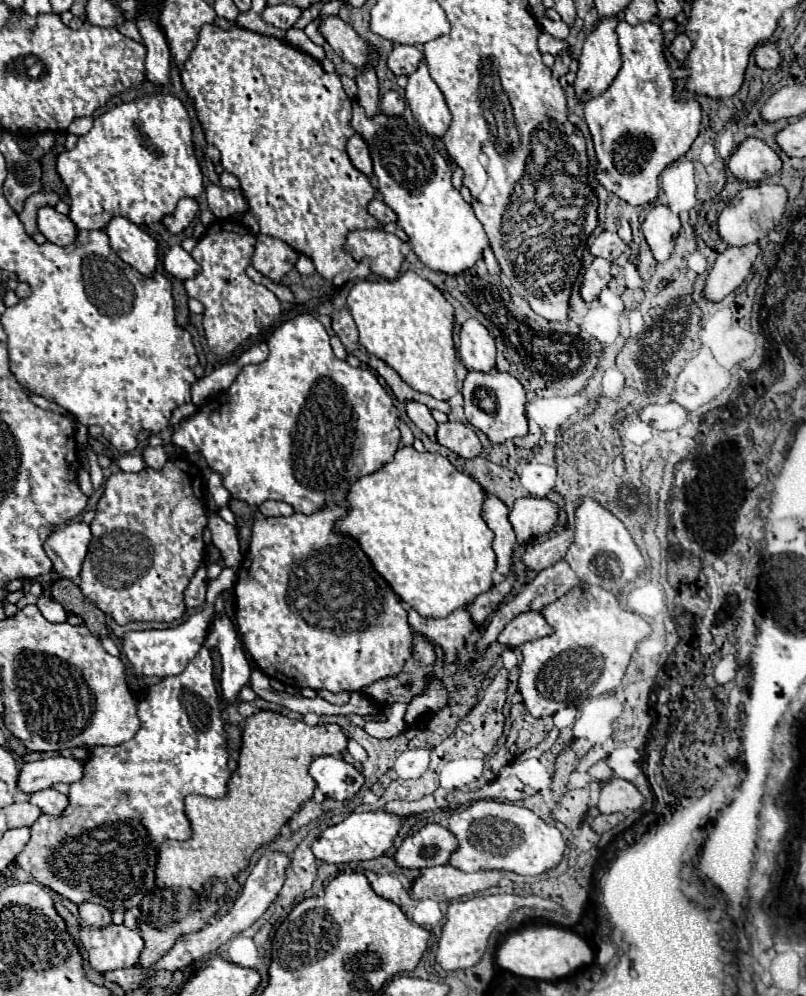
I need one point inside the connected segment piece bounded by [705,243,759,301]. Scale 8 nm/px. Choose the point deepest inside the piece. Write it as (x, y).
(732, 266)

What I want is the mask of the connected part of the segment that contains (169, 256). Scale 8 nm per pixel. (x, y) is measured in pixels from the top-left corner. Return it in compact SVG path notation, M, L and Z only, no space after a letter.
M173 245L165 255L163 255L163 269L177 277L179 281L191 279L197 275L199 265L193 261L193 257L181 247L181 245Z

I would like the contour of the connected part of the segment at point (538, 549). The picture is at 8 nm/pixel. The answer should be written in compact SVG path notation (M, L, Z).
M563 529L563 531L555 533L553 537L549 537L547 541L541 541L541 543L535 543L535 545L527 547L527 551L523 555L523 561L529 569L541 571L545 567L551 567L559 559L563 559L571 543L573 543L571 531Z

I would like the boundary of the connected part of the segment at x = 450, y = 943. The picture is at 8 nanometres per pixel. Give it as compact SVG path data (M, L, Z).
M487 895L487 897L469 897L467 901L453 901L447 909L447 923L443 925L443 935L439 939L439 949L437 949L437 963L445 971L455 971L455 969L467 969L473 967L485 953L487 939L493 933L497 925L501 925L517 907L531 907L531 909L547 909L547 911L557 911L565 913L561 905L557 905L551 899L543 899L537 895Z

